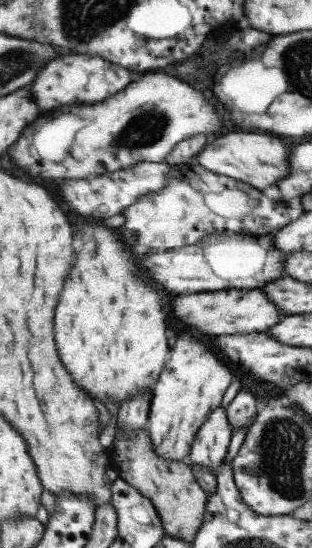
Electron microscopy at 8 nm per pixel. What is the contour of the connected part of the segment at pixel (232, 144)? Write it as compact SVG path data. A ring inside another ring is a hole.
M229 133L217 141L209 140L197 155L198 163L207 170L251 183L257 190L279 185L282 179L289 177L289 159L289 143L285 137L267 133Z

